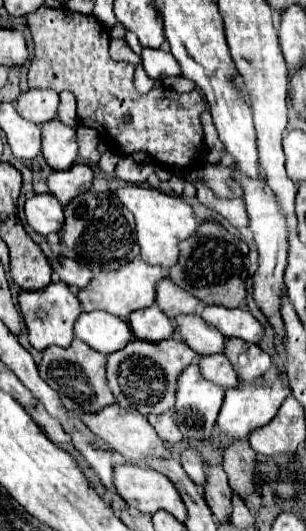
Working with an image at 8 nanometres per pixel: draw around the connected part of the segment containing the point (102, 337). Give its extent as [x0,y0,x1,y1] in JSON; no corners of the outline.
[73,311,131,355]

